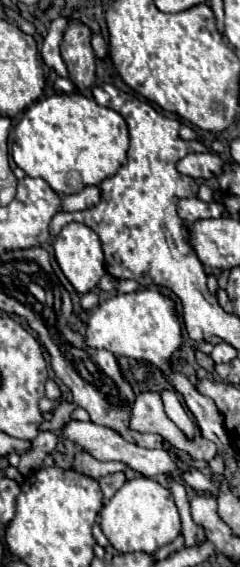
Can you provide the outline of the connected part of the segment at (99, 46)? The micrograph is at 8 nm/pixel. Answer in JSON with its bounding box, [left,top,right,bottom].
[92,35,110,59]

